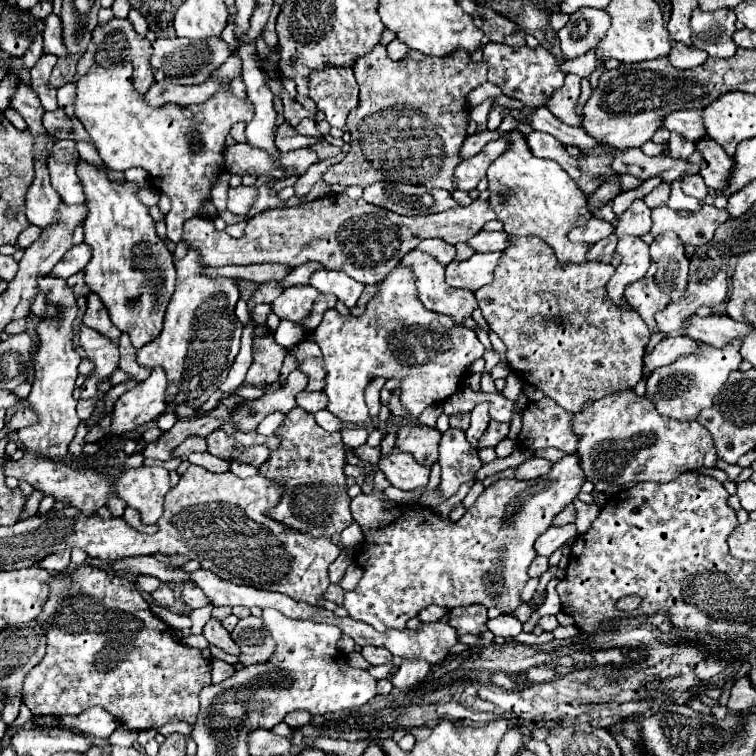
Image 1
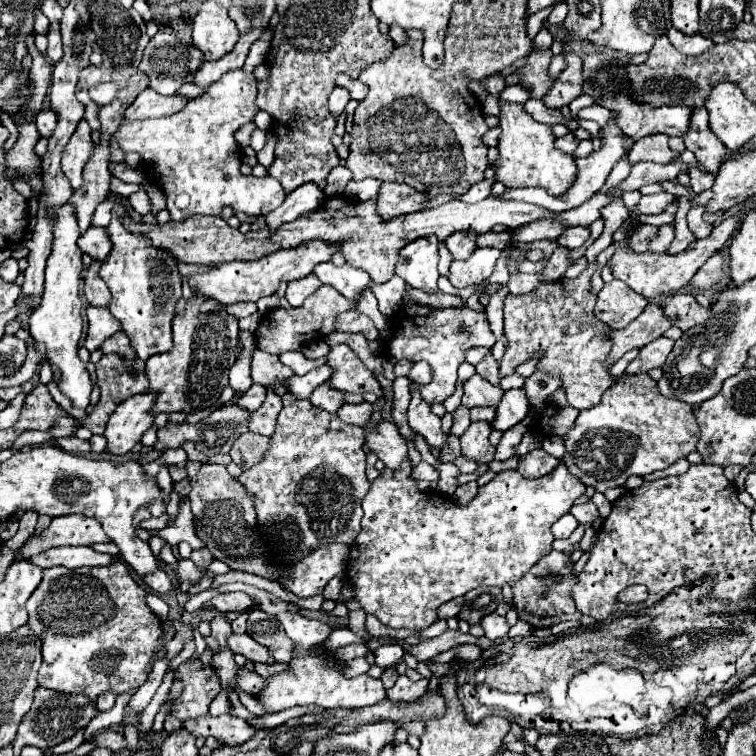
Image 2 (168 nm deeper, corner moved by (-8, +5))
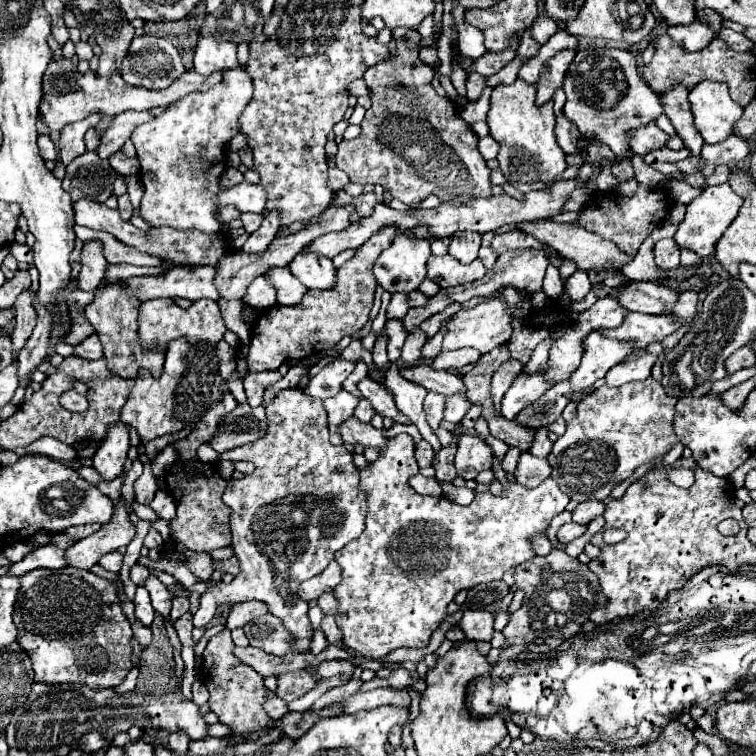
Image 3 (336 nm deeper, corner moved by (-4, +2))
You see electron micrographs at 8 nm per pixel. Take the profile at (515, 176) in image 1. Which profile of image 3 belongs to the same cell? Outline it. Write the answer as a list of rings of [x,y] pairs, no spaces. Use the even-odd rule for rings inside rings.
[[[516,78],[514,84],[498,84],[492,90],[492,100],[490,100],[490,110],[488,110],[488,126],[490,126],[490,136],[500,142],[500,152],[496,160],[500,162],[500,170],[504,172],[506,180],[520,188],[520,178],[534,178],[534,174],[540,172],[542,182],[552,182],[560,172],[566,170],[566,160],[564,152],[556,142],[554,134],[554,102],[546,102],[542,106],[534,104],[536,98],[536,88],[522,78]]]

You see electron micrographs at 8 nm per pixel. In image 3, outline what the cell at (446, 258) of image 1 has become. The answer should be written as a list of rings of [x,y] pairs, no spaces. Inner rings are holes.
[[[458,232],[458,234],[452,236],[448,254],[454,256],[456,260],[460,260],[462,264],[470,264],[478,258],[480,240],[482,238],[480,238],[478,232]]]

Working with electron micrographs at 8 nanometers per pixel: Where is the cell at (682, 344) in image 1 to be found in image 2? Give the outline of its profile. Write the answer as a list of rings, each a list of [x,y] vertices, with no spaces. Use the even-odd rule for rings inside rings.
[[[668,337],[654,339],[652,343],[640,349],[640,355],[628,365],[626,373],[648,373],[654,367],[662,367],[672,347],[674,347],[674,339],[668,339]]]

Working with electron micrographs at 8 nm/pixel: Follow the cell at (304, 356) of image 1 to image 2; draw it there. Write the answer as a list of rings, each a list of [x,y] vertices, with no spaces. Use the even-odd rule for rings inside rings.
[[[334,345],[330,347],[326,365],[334,371],[334,379],[330,379],[330,385],[338,391],[358,391],[358,393],[376,393],[378,397],[384,397],[380,383],[374,379],[374,375],[362,365],[362,361],[356,357],[356,353],[348,345]]]

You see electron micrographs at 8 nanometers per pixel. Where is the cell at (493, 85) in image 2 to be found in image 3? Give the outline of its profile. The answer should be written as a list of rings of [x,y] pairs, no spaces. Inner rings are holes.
[[[468,74],[468,78],[466,78],[466,96],[468,96],[468,100],[472,100],[472,102],[478,100],[482,90],[484,90],[484,76]]]

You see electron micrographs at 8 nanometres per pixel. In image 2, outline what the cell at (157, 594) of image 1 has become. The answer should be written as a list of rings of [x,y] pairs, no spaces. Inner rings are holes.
[[[158,569],[154,575],[150,575],[150,577],[142,577],[142,581],[152,589],[152,591],[156,591],[156,593],[160,593],[160,595],[166,595],[166,593],[170,593],[172,589],[174,589],[174,583],[172,583],[172,579],[170,579],[170,575],[166,573],[166,571],[162,571],[162,569]]]

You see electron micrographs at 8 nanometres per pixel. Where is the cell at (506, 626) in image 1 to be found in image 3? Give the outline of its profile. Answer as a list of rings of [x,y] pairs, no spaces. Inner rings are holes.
[[[466,610],[464,618],[460,620],[460,628],[466,634],[466,640],[478,642],[478,640],[492,640],[492,624],[494,624],[494,616],[490,612],[482,612],[482,610]]]

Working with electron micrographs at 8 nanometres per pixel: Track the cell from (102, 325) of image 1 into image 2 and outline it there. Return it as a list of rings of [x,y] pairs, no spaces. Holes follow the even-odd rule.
[[[94,261],[94,263],[90,265],[90,269],[86,271],[84,295],[86,295],[86,299],[88,299],[90,305],[108,307],[108,303],[110,303],[110,289],[108,289],[106,283],[102,281],[102,277],[98,275],[98,267],[100,267],[100,261]]]

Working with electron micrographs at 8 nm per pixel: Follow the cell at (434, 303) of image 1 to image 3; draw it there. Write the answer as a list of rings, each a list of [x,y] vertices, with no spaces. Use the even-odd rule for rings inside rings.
[[[396,234],[394,242],[374,264],[376,282],[390,294],[418,290],[426,276],[426,260],[430,256],[430,242]]]

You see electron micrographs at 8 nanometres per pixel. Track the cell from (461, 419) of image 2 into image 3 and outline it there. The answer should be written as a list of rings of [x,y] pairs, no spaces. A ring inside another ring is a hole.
[[[452,394],[452,396],[446,396],[444,420],[458,424],[458,422],[464,418],[464,414],[468,412],[468,408],[470,408],[470,406],[472,406],[472,402],[470,402],[466,396],[462,396],[462,394]]]

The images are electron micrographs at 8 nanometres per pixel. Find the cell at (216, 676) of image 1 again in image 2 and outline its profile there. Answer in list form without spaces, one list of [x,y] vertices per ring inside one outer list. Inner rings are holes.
[[[240,667],[238,679],[236,679],[236,687],[240,691],[246,691],[246,693],[254,695],[254,693],[258,693],[262,689],[262,685],[264,685],[264,679],[256,671],[248,671],[246,667]]]

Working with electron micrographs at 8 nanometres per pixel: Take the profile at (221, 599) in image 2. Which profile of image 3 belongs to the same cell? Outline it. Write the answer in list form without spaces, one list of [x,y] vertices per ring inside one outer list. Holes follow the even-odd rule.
[[[252,600],[252,602],[238,602],[232,606],[232,612],[226,620],[226,628],[228,630],[234,630],[238,626],[246,626],[252,618],[256,616],[264,616],[268,614],[268,606],[264,602],[258,602],[258,600]]]

